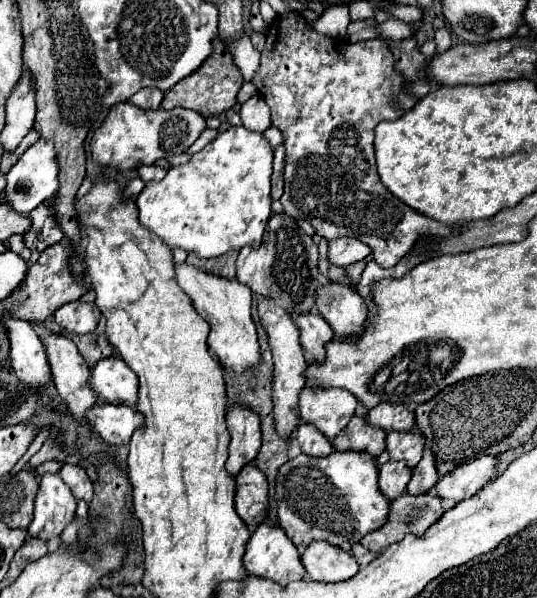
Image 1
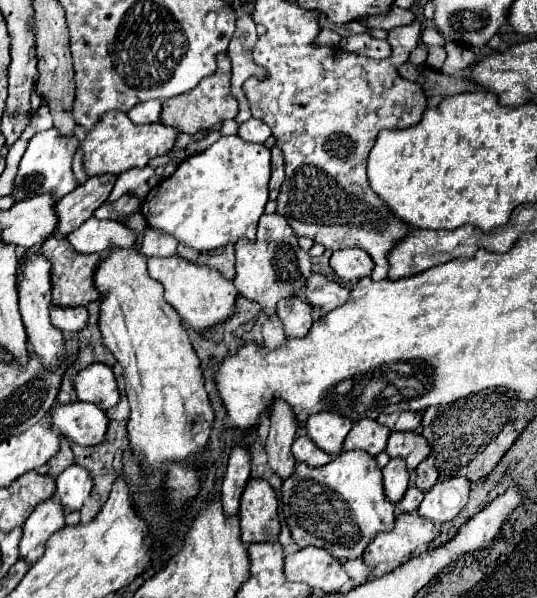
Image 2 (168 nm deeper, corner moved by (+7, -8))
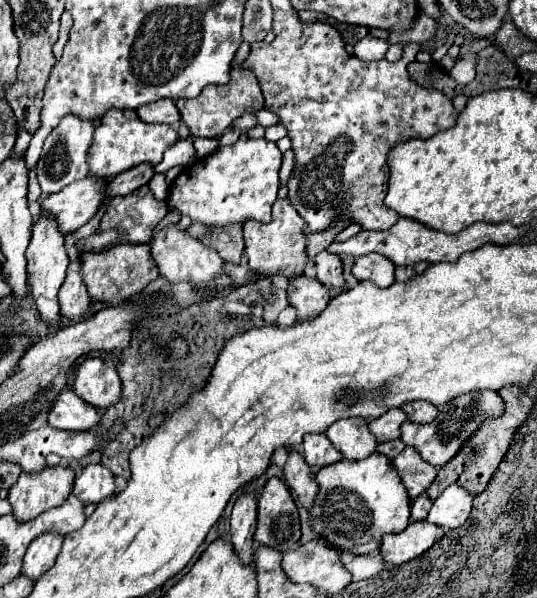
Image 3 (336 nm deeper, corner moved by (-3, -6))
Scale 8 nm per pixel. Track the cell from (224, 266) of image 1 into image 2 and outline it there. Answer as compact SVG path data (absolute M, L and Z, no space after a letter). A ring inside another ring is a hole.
M178 243L178 255L196 265L208 265L218 269L226 279L234 279L234 245L218 247L218 251L190 251L190 247L182 247Z

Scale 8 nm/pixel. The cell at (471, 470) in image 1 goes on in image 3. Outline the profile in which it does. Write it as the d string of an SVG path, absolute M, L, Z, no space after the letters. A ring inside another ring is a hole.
M448 485L442 491L442 495L434 501L426 521L446 529L456 529L468 519L470 509L472 509L472 495L460 485Z

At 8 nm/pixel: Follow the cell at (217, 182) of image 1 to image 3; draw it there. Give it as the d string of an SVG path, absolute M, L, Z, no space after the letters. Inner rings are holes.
M240 137L234 145L218 147L212 155L188 165L170 185L166 205L206 227L244 225L250 219L270 223L270 209L278 193L280 161L282 153L276 143Z

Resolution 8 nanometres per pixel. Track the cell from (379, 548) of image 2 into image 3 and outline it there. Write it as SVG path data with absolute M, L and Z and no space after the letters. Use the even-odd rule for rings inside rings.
M412 521L402 533L382 537L382 559L390 565L402 565L424 551L428 551L436 541L444 537L444 529L428 521Z

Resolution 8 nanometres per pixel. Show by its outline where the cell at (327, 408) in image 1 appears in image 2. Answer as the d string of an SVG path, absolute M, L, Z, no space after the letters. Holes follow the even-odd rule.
M318 413L310 415L306 421L306 435L326 453L330 455L340 455L342 453L342 443L352 429L352 421L334 415L334 413Z

